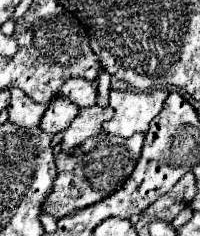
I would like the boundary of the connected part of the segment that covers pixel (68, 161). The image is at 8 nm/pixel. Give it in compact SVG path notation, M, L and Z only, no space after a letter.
M100 133L100 137L92 137L92 141L86 141L84 145L80 145L80 149L76 149L76 153L72 155L58 153L56 155L58 177L54 181L54 189L46 203L46 211L60 219L70 215L72 211L94 205L104 197L112 195L114 191L118 191L124 185L124 181L130 177L140 157L142 145L144 145L142 133L136 133L134 137L128 137L128 139Z

